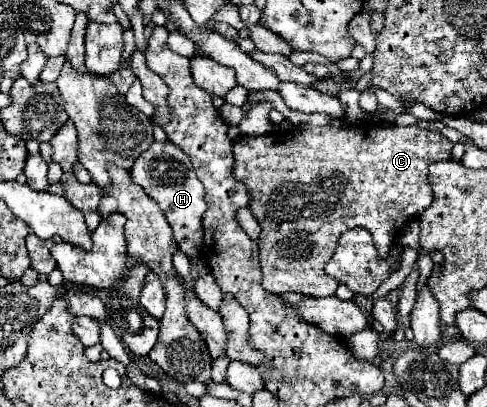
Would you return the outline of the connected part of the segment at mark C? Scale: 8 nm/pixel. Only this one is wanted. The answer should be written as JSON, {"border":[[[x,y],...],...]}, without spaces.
{"border":[[[346,125],[346,127],[312,127],[312,129],[294,129],[294,131],[274,131],[268,135],[260,135],[260,137],[238,137],[234,141],[234,177],[238,181],[242,181],[248,189],[250,195],[250,211],[252,215],[256,215],[262,233],[258,239],[258,247],[260,247],[260,265],[262,265],[262,287],[268,293],[280,295],[286,291],[296,291],[308,297],[330,297],[336,293],[336,281],[332,277],[328,277],[324,273],[324,265],[332,259],[336,245],[338,245],[338,237],[342,235],[342,231],[348,231],[352,227],[364,227],[372,233],[374,243],[380,251],[380,255],[388,255],[388,251],[394,247],[402,227],[406,225],[406,221],[416,219],[426,207],[430,207],[432,203],[432,189],[428,183],[428,165],[436,163],[436,161],[446,161],[452,159],[452,141],[446,139],[442,133],[438,131],[430,131],[430,129],[422,129],[418,125],[408,125],[408,127],[400,127],[400,125]]]}

